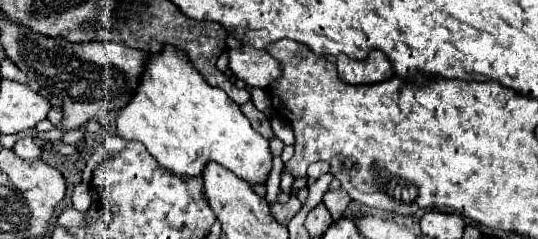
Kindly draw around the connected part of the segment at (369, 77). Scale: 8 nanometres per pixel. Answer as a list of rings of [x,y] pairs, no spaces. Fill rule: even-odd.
[[[373,49],[367,55],[367,59],[363,59],[363,61],[355,61],[345,55],[339,55],[337,71],[345,83],[353,83],[353,85],[379,83],[379,81],[393,77],[393,65],[391,65],[389,57],[377,49]]]

